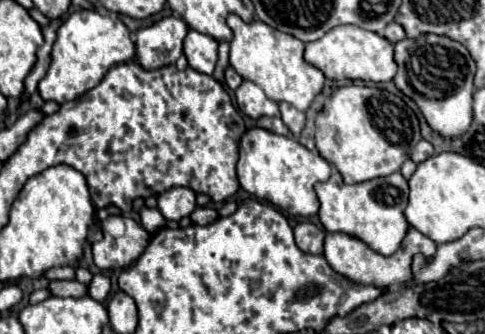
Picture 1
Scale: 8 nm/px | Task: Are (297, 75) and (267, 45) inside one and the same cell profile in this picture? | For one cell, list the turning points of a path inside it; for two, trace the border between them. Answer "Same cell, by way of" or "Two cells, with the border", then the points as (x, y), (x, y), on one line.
Same cell, by way of (284, 57)

